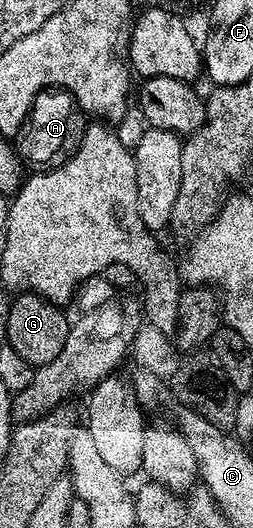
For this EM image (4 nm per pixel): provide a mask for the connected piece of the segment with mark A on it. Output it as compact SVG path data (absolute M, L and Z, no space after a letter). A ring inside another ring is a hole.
M50 88L39 93L30 107L24 126L18 134L18 152L21 162L28 161L32 167L57 169L80 145L86 128L86 114L66 89ZM85 120L85 121L84 121ZM20 141L20 145L19 145Z

